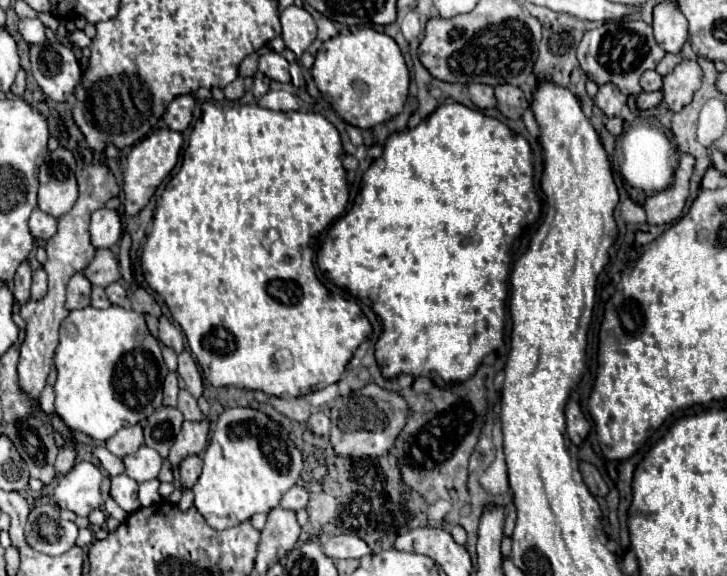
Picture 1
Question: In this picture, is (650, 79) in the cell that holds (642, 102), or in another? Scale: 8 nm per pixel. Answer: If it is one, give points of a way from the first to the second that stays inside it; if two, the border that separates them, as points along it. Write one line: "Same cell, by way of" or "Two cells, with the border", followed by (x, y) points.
Two cells, with the border (642, 91), (654, 92), (657, 90), (662, 90)

